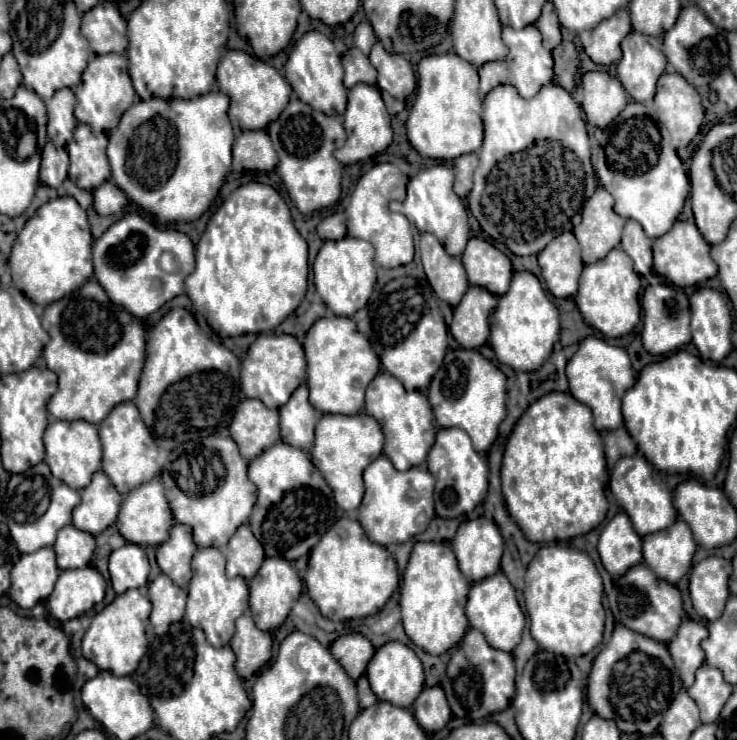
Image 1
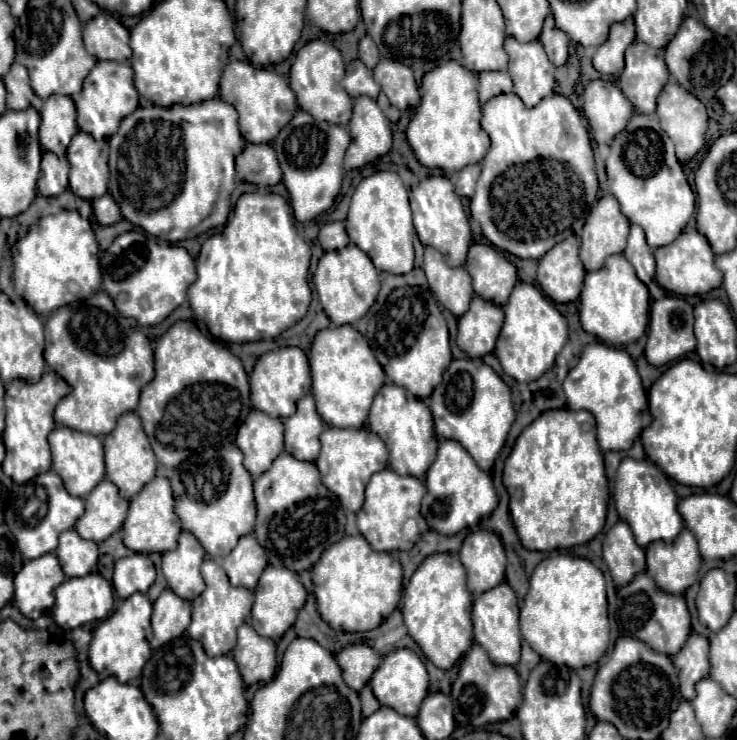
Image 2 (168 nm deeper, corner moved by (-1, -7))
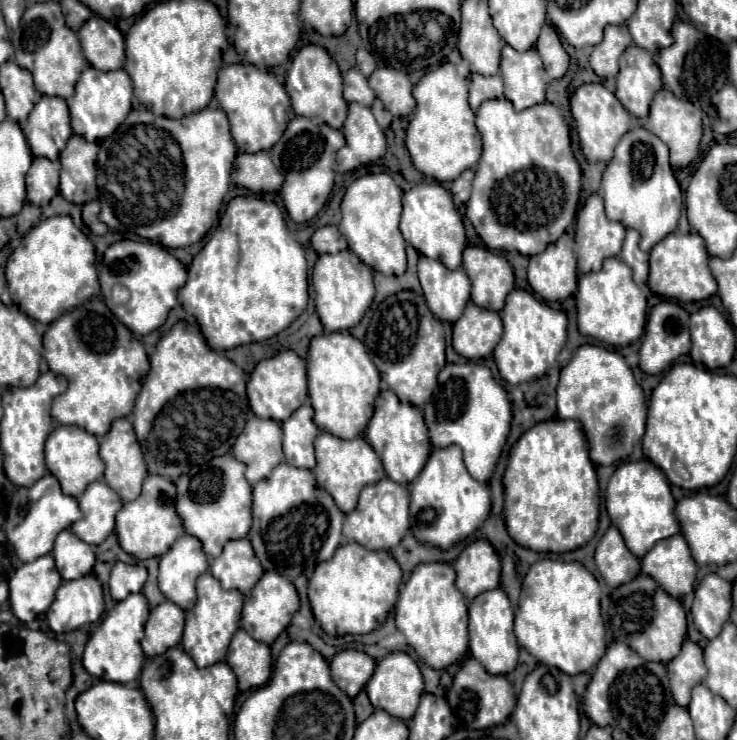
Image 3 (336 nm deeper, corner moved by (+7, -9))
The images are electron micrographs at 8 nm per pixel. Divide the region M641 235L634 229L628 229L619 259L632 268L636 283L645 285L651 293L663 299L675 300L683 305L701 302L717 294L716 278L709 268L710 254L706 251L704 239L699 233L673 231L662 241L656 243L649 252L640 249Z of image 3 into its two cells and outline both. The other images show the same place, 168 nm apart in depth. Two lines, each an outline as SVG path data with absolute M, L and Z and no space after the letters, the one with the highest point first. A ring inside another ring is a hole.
M628 229L619 259L632 268L636 283L646 285L649 276L649 252L640 249L641 235L634 229Z
M673 231L649 251L649 276L645 287L663 299L675 300L683 305L701 302L717 294L716 278L709 268L710 254L699 233Z

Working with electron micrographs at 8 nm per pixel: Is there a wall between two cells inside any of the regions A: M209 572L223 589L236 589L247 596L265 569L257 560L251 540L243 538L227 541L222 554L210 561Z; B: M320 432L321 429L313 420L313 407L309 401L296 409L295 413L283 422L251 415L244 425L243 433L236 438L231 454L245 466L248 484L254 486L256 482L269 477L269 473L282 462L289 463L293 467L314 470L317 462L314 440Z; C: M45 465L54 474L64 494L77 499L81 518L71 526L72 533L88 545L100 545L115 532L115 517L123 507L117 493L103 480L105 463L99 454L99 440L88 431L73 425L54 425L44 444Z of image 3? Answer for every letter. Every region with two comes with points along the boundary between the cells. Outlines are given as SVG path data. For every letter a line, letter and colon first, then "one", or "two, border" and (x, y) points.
A: one
B: two, border (281, 422), (282, 452), (285, 461)
C: two, border (102, 480), (94, 480), (78, 499)

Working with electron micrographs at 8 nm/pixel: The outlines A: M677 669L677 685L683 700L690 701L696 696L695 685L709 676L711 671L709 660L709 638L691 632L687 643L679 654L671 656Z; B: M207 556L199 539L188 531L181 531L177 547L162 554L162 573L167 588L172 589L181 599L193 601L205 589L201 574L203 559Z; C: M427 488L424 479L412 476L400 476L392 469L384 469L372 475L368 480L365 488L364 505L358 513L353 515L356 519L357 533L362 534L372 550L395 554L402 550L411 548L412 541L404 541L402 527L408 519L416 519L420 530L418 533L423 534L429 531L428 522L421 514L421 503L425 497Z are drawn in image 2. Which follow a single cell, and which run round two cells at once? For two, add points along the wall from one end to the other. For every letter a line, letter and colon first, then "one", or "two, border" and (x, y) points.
A: one
B: one
C: one

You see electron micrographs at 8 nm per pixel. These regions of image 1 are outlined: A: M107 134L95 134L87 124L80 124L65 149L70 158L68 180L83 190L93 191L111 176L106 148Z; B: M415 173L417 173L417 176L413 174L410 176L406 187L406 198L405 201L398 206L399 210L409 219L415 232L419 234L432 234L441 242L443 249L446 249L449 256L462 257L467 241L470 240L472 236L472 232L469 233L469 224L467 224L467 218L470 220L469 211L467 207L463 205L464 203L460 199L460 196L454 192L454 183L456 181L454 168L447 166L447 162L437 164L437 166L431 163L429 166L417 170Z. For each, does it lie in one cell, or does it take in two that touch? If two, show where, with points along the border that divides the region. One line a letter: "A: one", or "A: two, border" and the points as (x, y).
A: one
B: one

